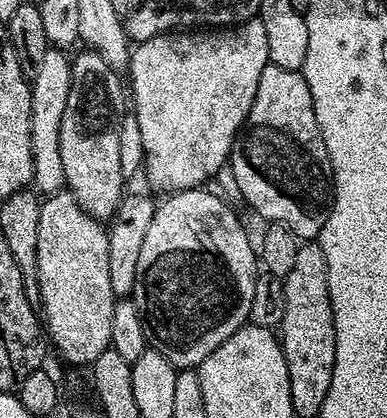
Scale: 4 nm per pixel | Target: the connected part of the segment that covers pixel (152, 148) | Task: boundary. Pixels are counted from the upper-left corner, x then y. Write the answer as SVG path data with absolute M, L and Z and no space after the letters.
M259 17L249 19L248 22L229 26L227 29L209 33L204 29L177 29L163 35L155 35L146 41L136 43L131 48L126 72L127 82L130 84L130 103L134 108L134 114L138 121L138 129L142 133L142 149L144 150L143 174L148 174L148 179L163 193L175 193L177 191L191 191L199 188L211 175L220 171L220 166L229 162L232 153L232 142L240 133L244 120L250 113L250 105L254 105L254 93L258 93L258 77L262 77L262 69L268 64L268 46L266 45L266 25L262 25Z

